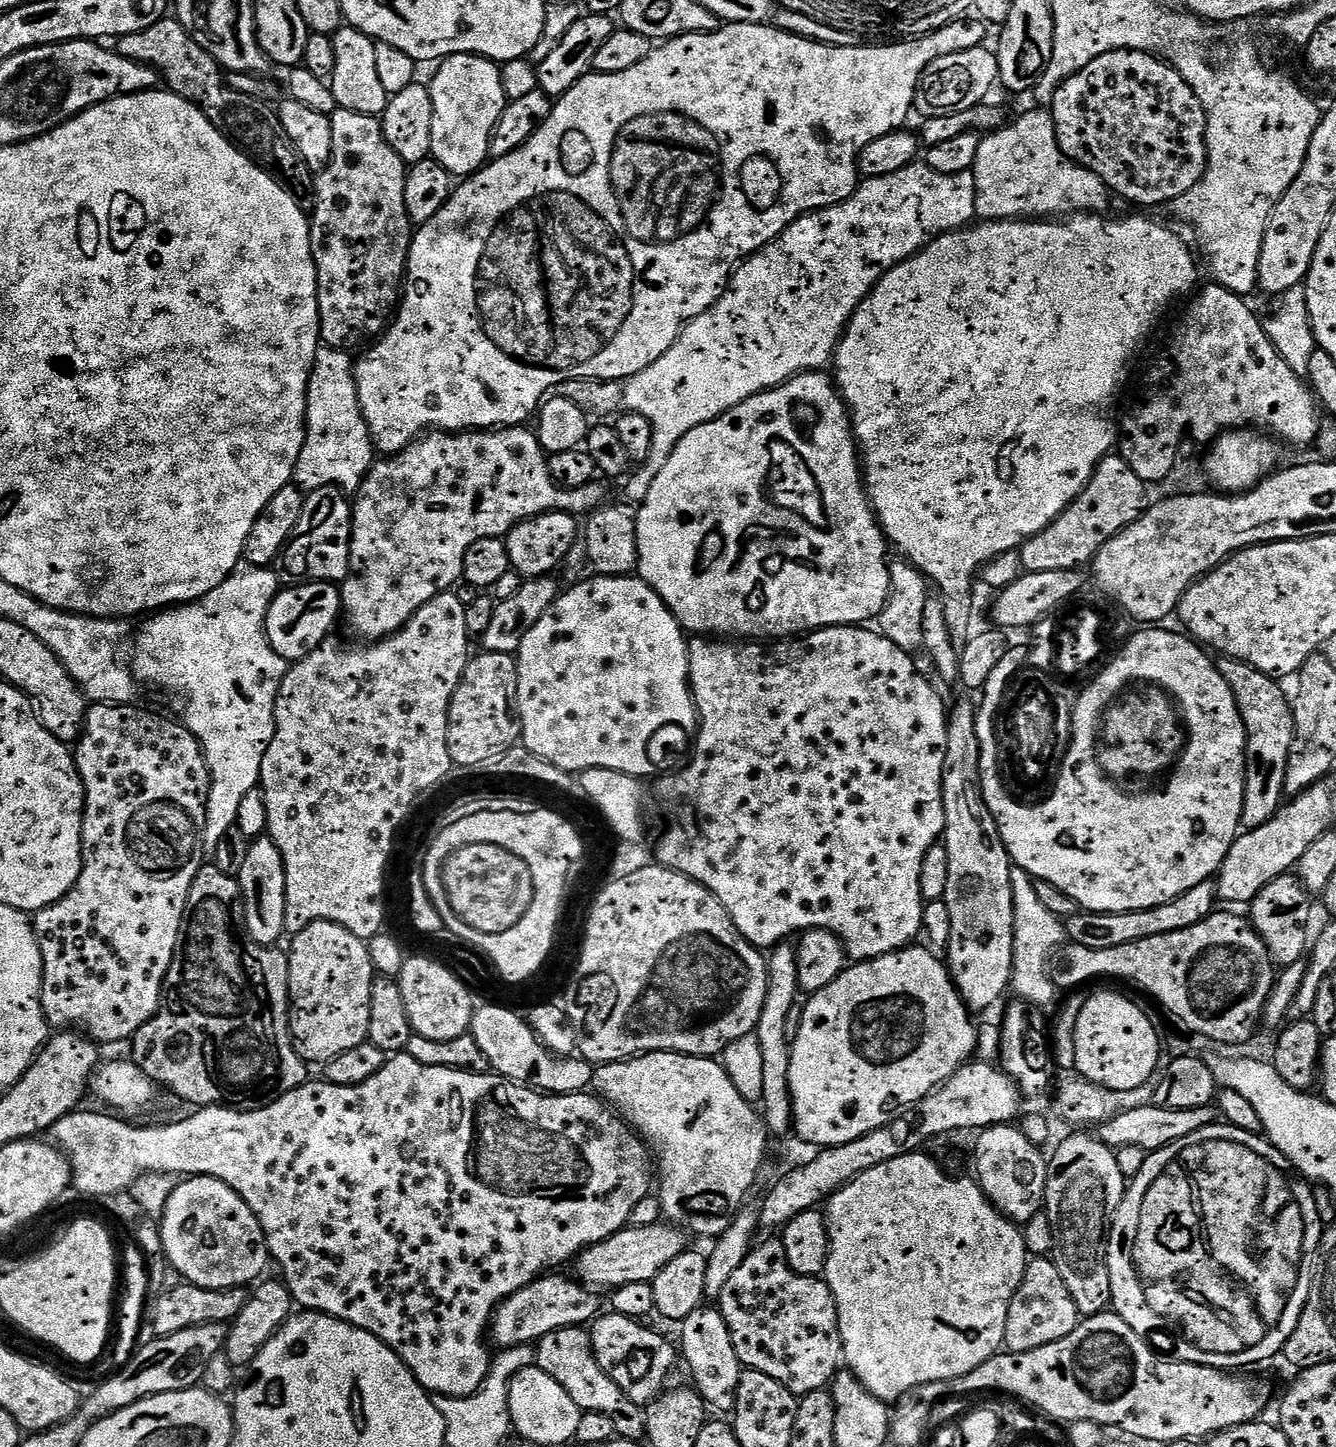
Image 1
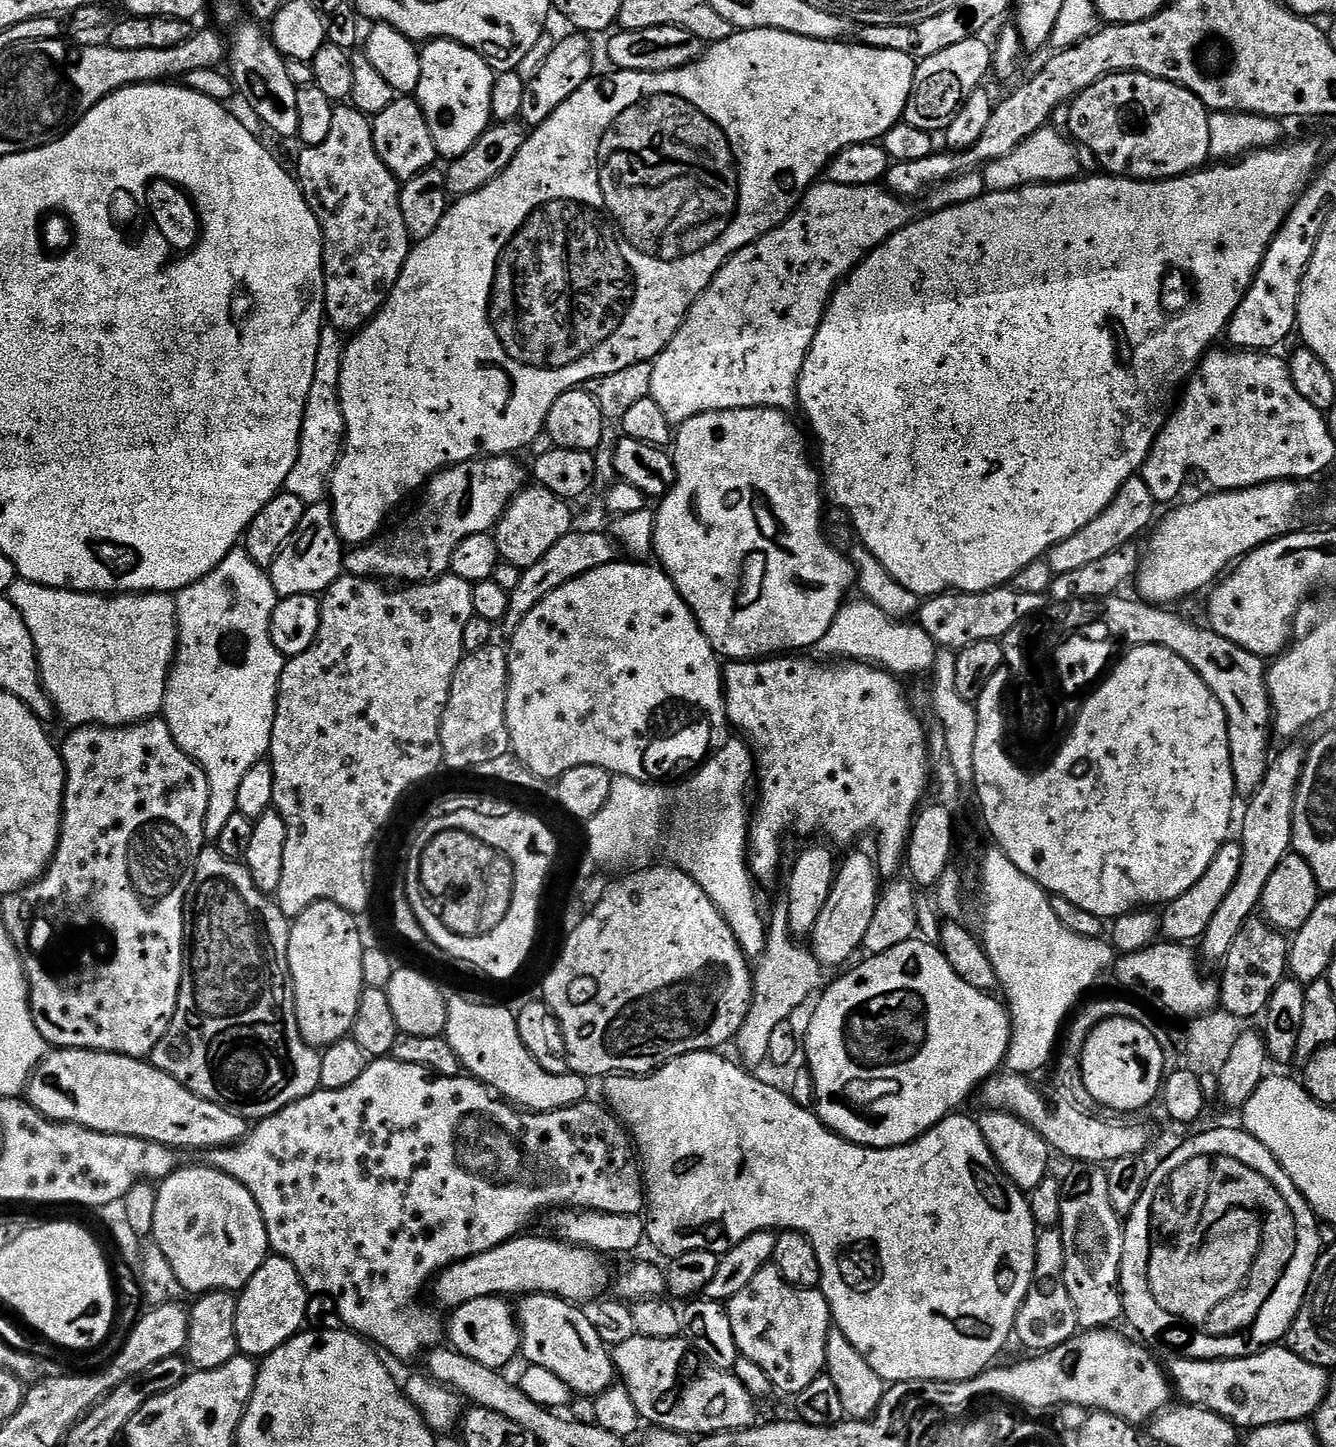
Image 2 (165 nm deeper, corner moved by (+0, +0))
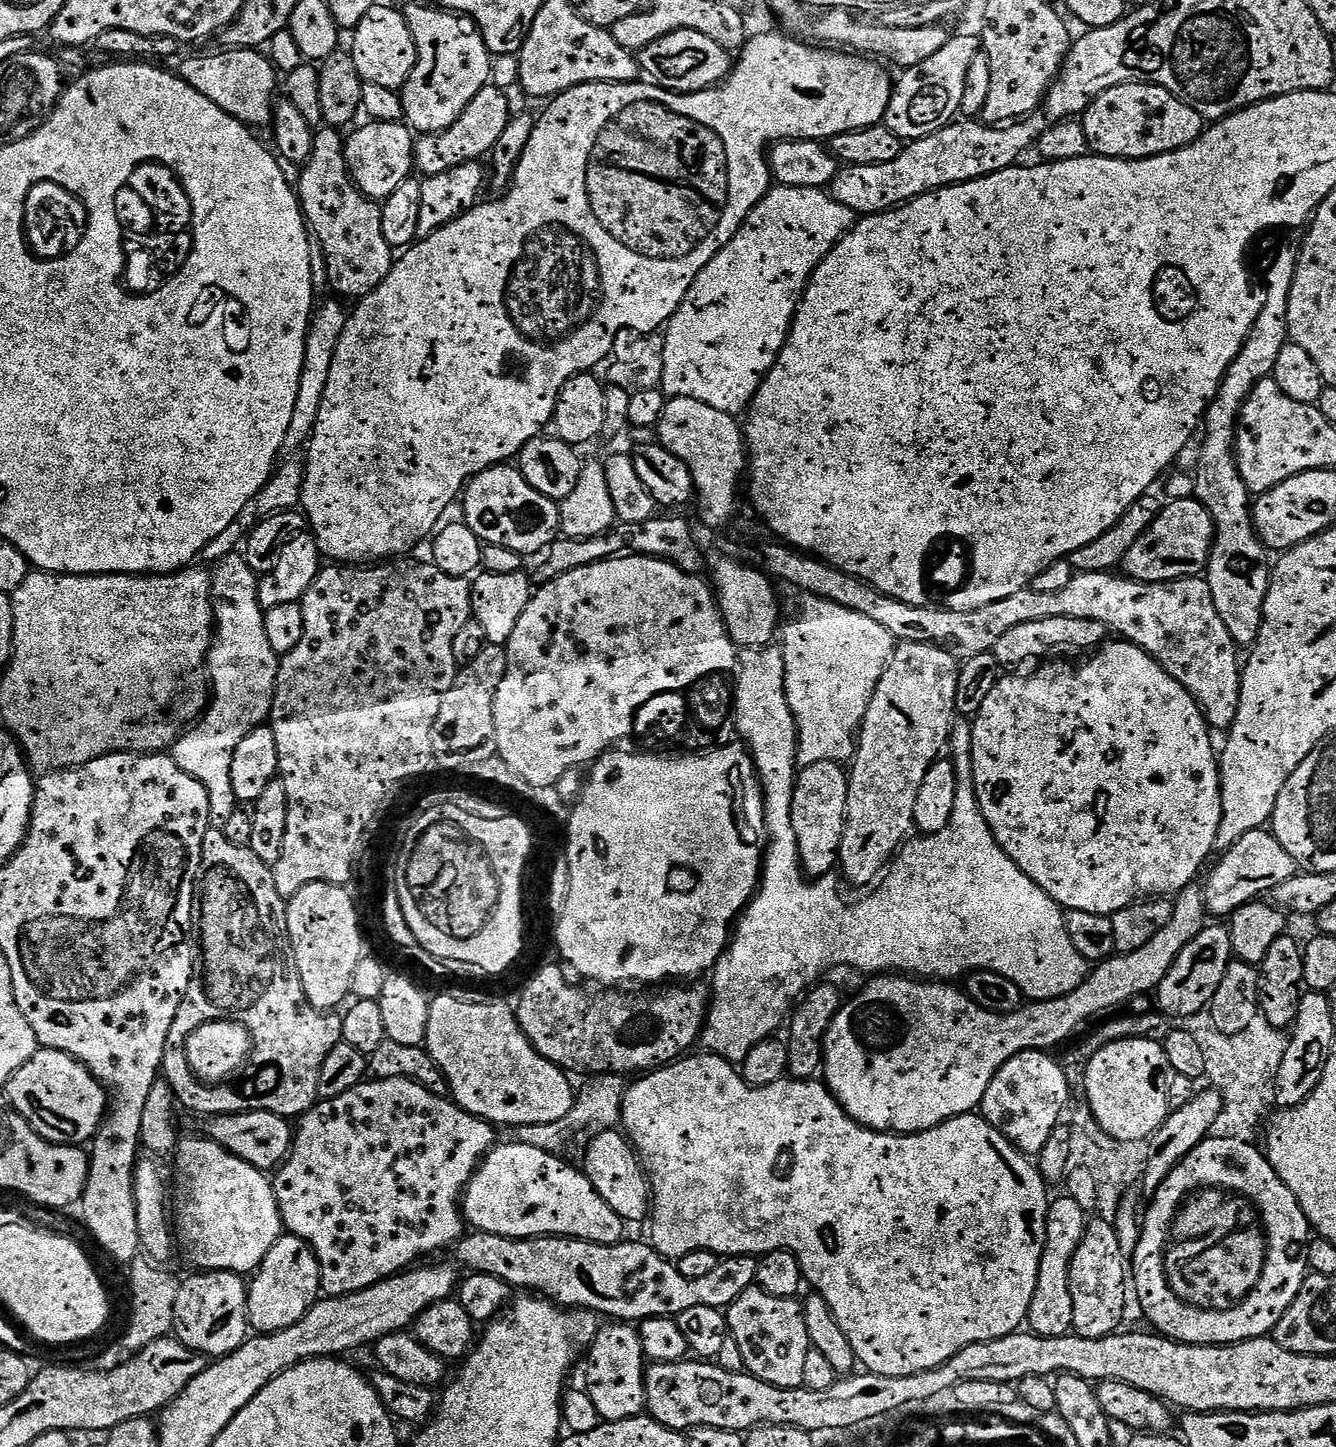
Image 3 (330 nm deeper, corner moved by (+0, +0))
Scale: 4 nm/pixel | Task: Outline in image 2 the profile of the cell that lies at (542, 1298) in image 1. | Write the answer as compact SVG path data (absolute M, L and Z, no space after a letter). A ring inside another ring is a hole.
M498 1296L474 1298L474 1302L451 1309L449 1316L452 1317L446 1320L447 1343L466 1358L487 1368L504 1370L515 1356L521 1355L521 1327L517 1313L507 1299Z

